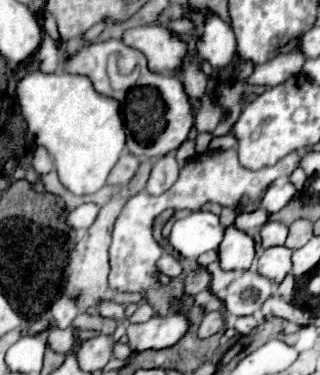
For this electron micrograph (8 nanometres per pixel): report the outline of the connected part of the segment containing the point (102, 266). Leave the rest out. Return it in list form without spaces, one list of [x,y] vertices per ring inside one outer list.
[[[142,162],[140,164],[140,170],[134,176],[134,180],[128,186],[124,186],[118,194],[114,194],[110,198],[110,202],[106,202],[100,208],[100,214],[98,214],[96,222],[88,228],[88,232],[80,238],[80,242],[74,248],[74,252],[70,254],[70,260],[68,260],[68,266],[66,266],[66,290],[76,300],[76,304],[78,304],[80,310],[88,310],[88,308],[96,306],[102,300],[112,300],[112,302],[118,302],[118,304],[124,304],[124,306],[142,300],[140,294],[122,294],[122,292],[116,292],[116,290],[110,290],[108,288],[108,246],[110,246],[110,234],[112,234],[114,220],[120,214],[120,210],[126,204],[126,200],[134,194],[134,190],[130,190],[130,186],[136,184],[136,182],[140,182],[142,186],[146,186],[148,174],[150,174],[150,164],[148,162]]]

